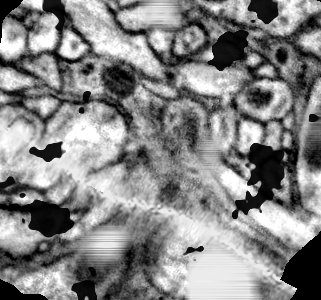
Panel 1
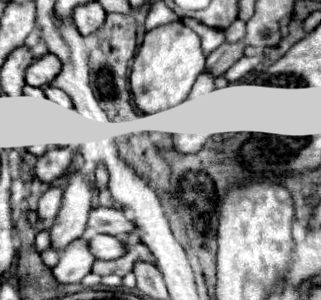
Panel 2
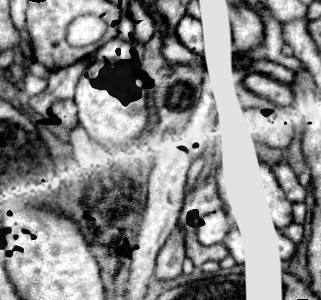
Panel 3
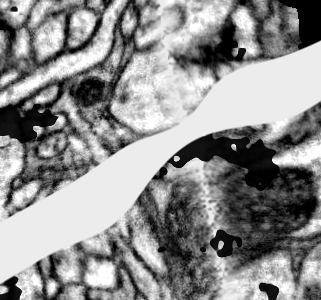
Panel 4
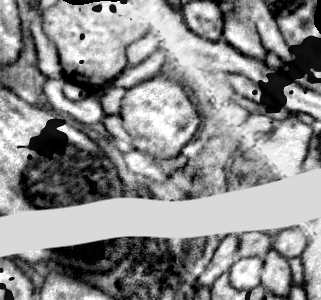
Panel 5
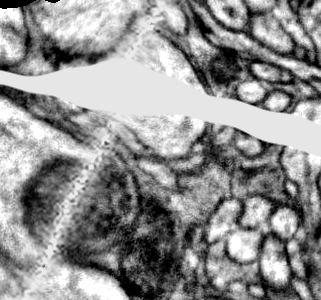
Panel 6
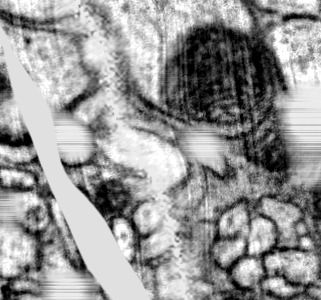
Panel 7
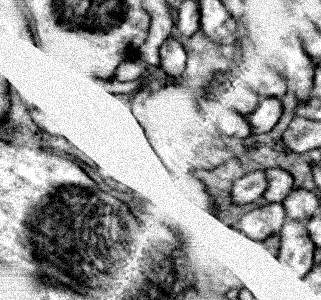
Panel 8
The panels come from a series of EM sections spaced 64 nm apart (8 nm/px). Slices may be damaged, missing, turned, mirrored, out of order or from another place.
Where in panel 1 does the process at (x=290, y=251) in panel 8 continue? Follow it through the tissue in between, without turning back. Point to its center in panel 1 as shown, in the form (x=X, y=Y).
(x=198, y=78)

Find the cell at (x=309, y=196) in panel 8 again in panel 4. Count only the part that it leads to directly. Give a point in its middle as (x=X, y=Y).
(x=20, y=198)

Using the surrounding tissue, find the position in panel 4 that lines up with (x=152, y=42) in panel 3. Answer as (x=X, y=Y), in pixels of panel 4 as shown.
(x=118, y=32)

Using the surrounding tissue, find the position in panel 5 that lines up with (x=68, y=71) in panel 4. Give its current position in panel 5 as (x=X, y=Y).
(x=220, y=60)

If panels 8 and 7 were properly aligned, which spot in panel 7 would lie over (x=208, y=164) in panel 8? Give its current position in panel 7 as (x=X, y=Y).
(x=205, y=194)

